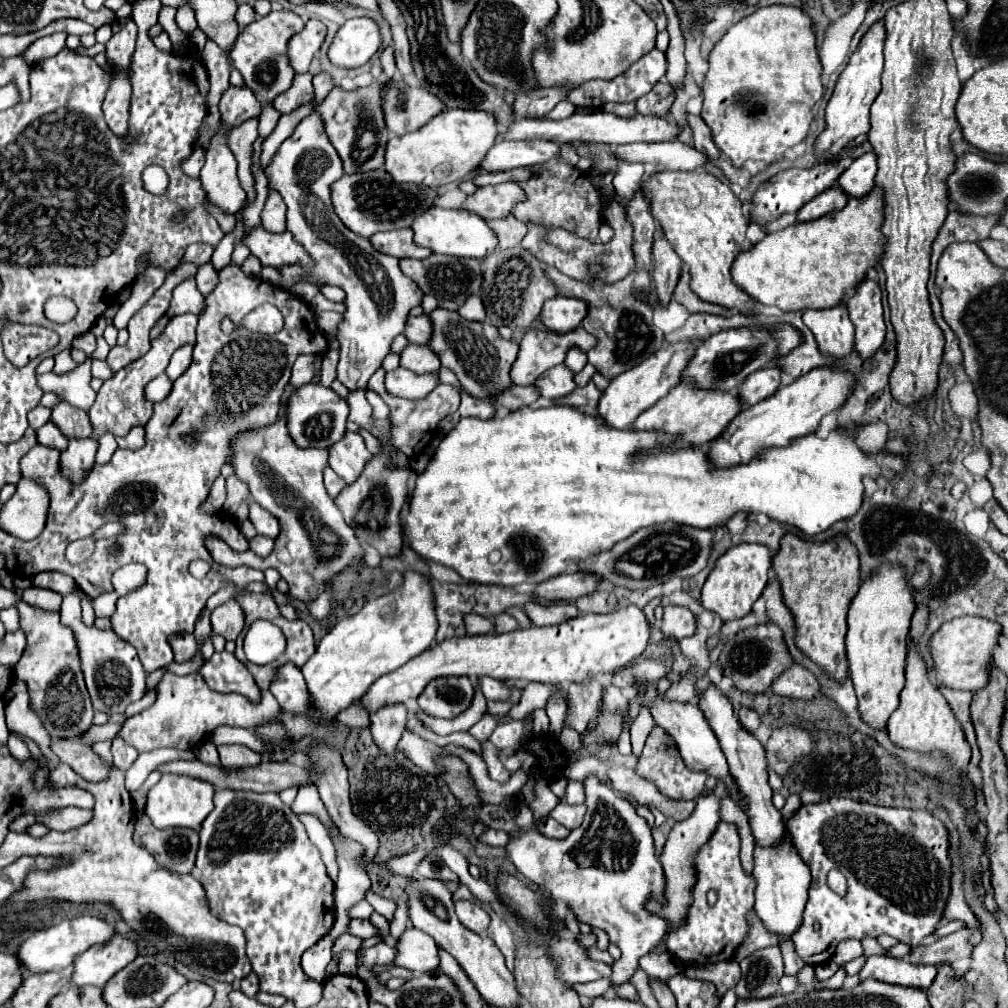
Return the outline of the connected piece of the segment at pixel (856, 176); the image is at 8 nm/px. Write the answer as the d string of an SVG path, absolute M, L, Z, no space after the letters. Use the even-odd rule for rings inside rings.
M867 152L855 158L853 164L839 176L837 182L847 196L861 198L873 190L875 174L877 174L877 156L875 152Z

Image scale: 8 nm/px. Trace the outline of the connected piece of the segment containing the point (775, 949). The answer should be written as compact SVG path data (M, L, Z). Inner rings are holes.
M769 946L769 948L759 948L751 952L747 958L739 962L741 966L741 980L737 984L737 998L767 998L777 994L779 990L779 978L783 976L783 960L781 960L781 950L779 946Z

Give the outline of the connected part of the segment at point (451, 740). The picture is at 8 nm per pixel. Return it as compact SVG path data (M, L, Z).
M457 732L457 734L445 736L443 746L451 746L451 744L453 744L453 746L461 746L461 748L465 748L465 750L471 750L471 752L475 752L475 754L479 754L479 756L481 756L481 752L483 752L481 742L475 740L469 732Z

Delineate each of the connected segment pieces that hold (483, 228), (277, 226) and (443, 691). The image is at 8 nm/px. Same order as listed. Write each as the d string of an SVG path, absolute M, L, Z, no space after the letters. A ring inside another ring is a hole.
M439 206L429 208L415 218L413 232L415 232L415 242L419 246L427 246L437 254L449 254L457 258L485 258L497 246L497 236L487 226L487 222L481 216L467 212L463 208L459 210L449 210Z
M269 188L269 196L267 196L263 212L261 212L261 224L265 226L265 230L283 232L285 230L285 210L287 208L285 208L285 202L279 196L279 192Z
M467 676L437 678L419 696L419 708L429 716L451 720L471 706L473 692L475 688Z

